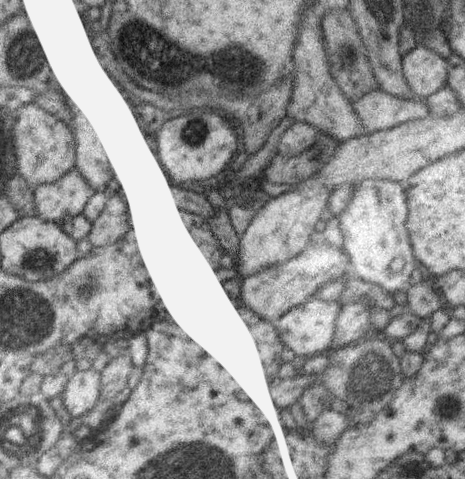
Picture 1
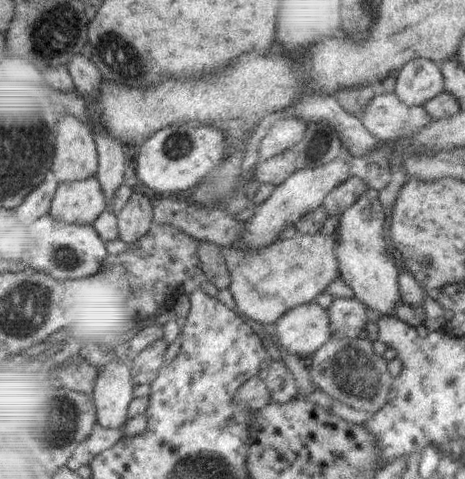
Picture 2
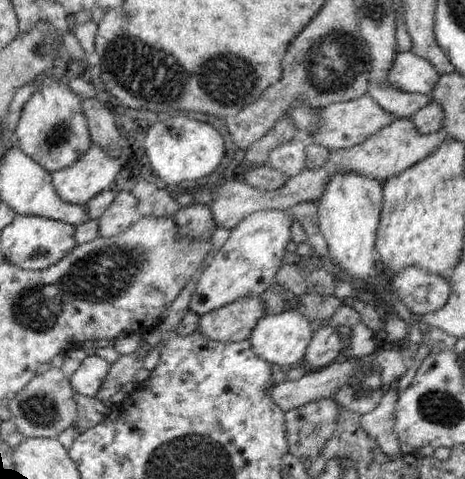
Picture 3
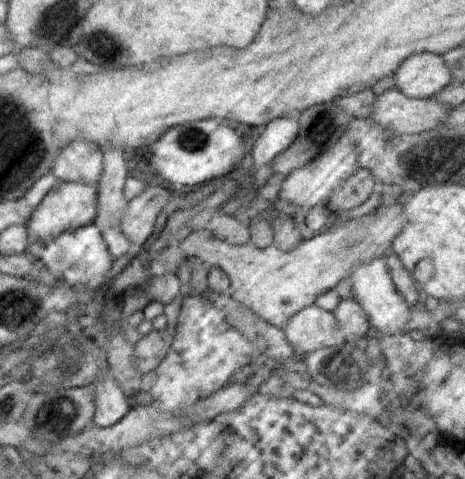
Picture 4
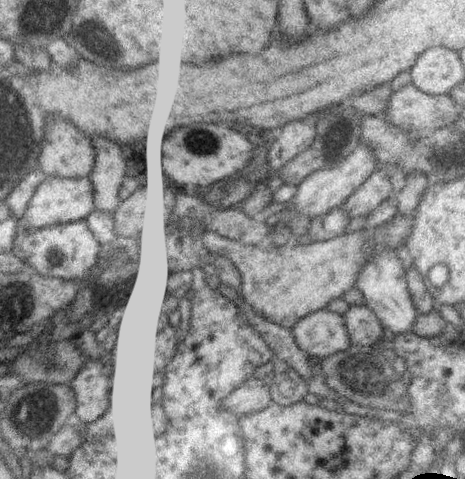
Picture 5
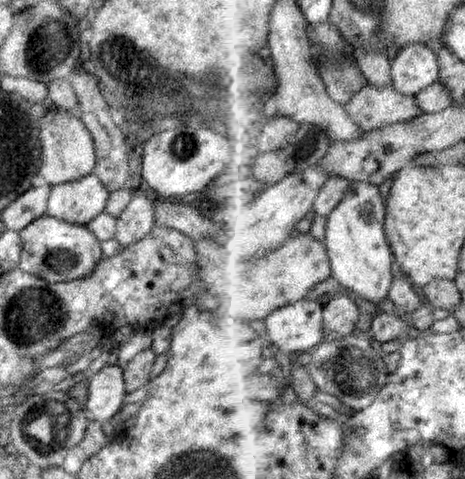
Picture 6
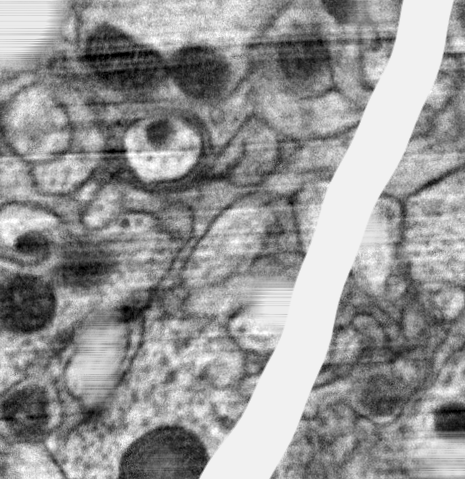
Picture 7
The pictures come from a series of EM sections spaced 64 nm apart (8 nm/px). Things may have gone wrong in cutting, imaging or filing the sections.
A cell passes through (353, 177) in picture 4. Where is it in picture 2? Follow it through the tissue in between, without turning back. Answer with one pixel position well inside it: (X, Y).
(338, 200)

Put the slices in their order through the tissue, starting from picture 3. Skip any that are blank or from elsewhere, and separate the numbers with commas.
3, 7, 1, 6, 2, 5, 4

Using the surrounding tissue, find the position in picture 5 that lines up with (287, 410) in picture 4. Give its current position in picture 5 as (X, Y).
(300, 414)

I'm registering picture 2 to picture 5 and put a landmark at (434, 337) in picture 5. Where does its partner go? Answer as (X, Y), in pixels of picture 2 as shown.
(423, 326)

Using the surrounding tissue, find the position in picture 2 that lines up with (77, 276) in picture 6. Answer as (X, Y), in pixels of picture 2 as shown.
(78, 271)

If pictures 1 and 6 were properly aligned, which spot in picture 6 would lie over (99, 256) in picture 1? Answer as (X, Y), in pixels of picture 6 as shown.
(119, 253)

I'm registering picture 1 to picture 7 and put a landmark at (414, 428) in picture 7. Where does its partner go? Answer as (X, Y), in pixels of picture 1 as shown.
(405, 415)

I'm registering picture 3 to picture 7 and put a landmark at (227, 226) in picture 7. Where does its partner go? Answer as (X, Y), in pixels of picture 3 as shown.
(250, 232)

